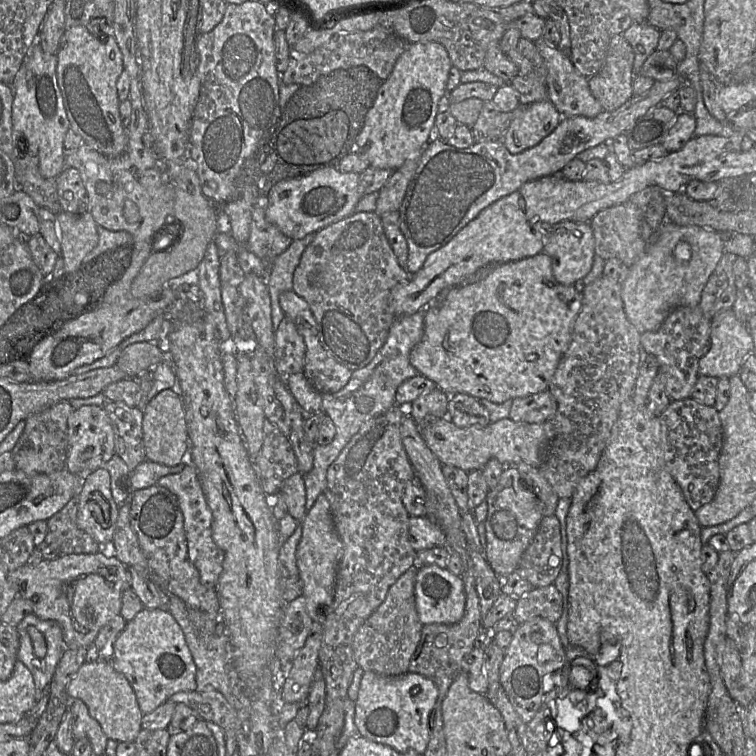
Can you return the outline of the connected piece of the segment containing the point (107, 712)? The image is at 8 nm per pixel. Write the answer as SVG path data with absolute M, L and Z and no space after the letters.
M94 661L77 670L72 682L67 685L67 694L82 700L89 714L102 728L105 736L118 742L133 742L141 727L141 712L135 693L125 676L114 670L109 661Z

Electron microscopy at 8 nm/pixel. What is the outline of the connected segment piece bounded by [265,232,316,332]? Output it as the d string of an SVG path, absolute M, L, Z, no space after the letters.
M316 232L309 233L305 237L293 240L288 248L270 263L267 269L265 281L271 299L271 315L273 330L279 327L285 314L279 303L279 296L284 291L293 289L293 273L299 264L305 248L311 243Z

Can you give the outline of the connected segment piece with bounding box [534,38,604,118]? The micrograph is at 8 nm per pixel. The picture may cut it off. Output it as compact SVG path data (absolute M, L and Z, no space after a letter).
M543 38L537 40L534 44L543 58L547 69L546 86L548 100L562 117L582 116L595 118L604 111L603 107L592 95L588 79L575 69L567 53L562 52L558 46L548 44Z

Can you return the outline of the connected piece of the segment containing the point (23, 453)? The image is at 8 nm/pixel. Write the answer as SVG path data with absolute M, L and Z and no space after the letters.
M60 401L41 412L29 415L25 419L25 428L11 451L15 469L30 476L65 469L68 446L67 423L74 410L68 401Z

